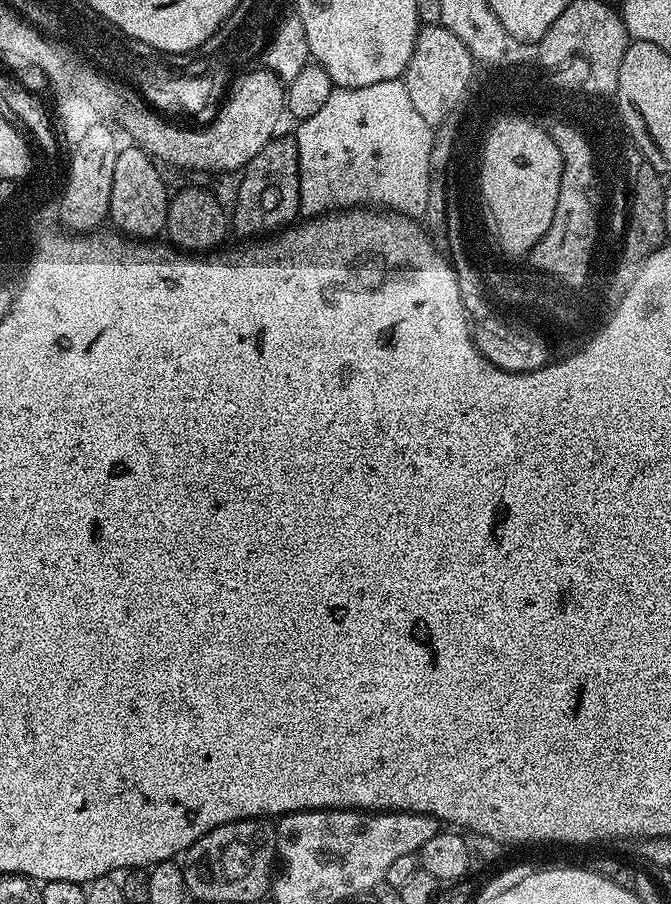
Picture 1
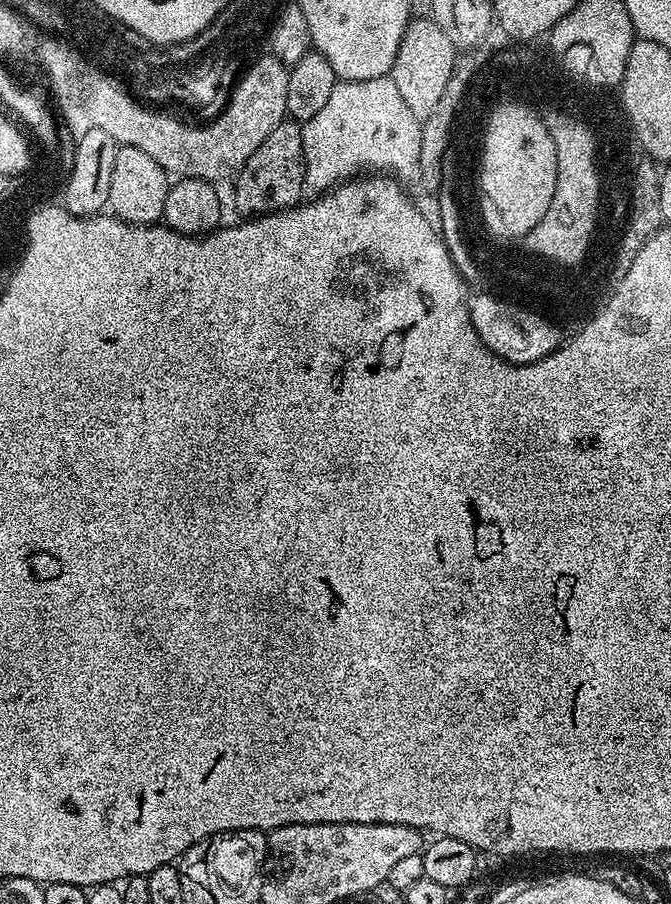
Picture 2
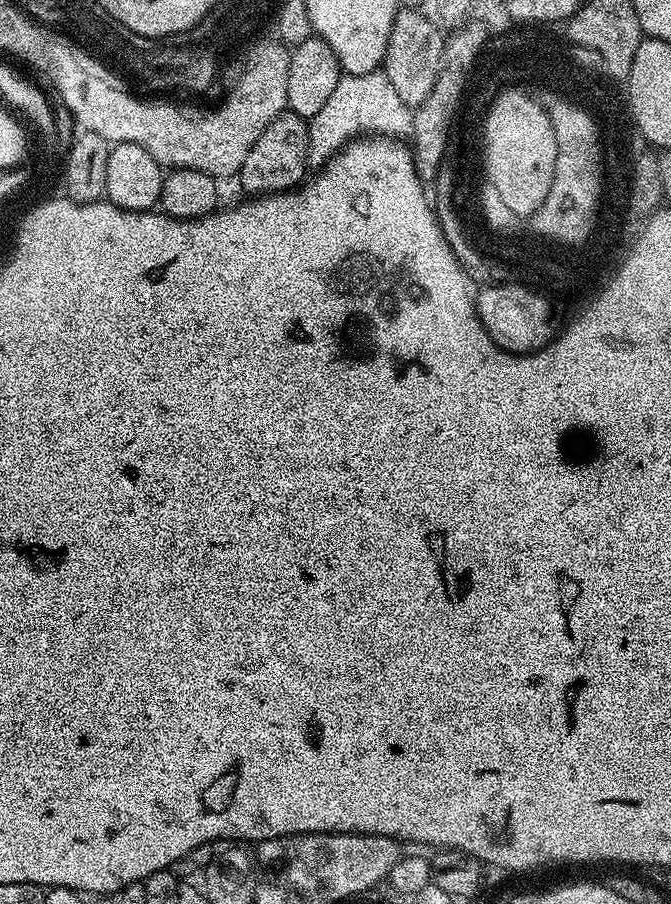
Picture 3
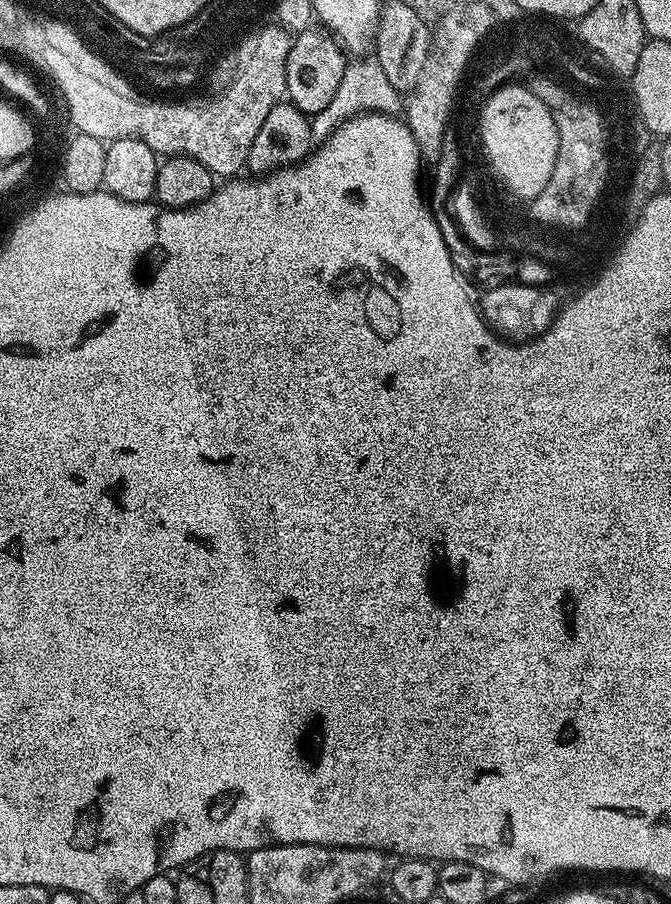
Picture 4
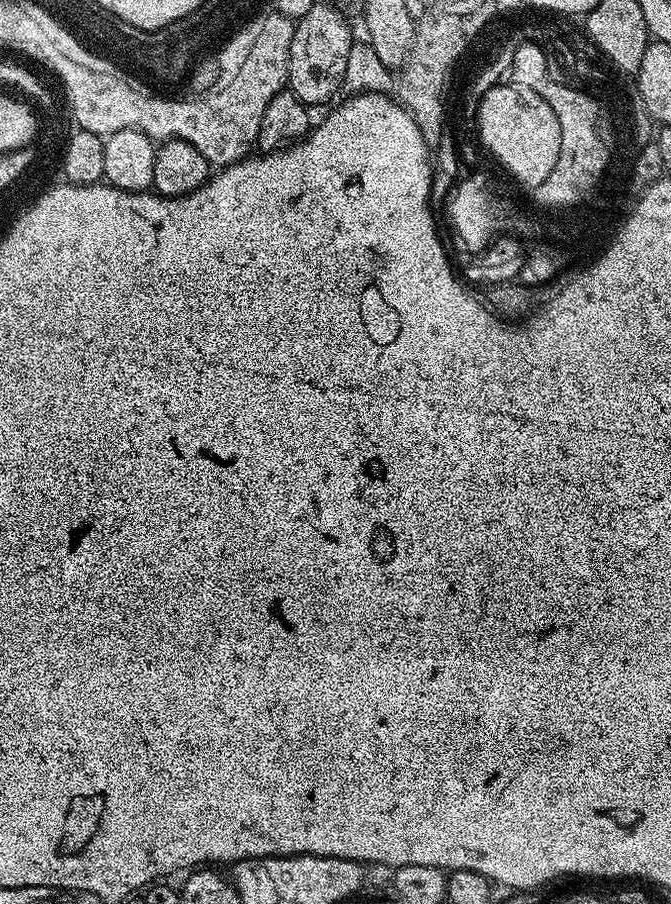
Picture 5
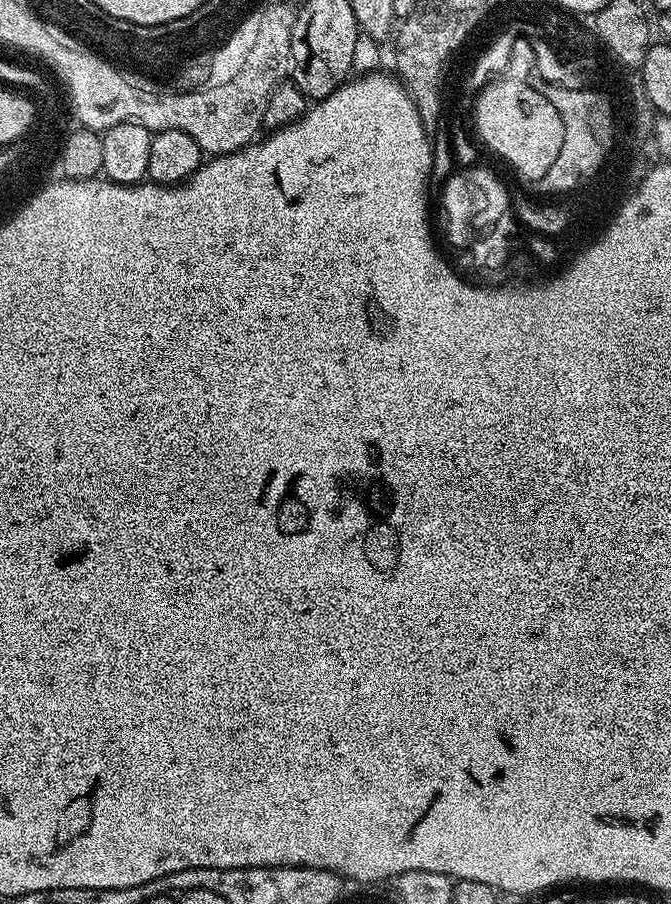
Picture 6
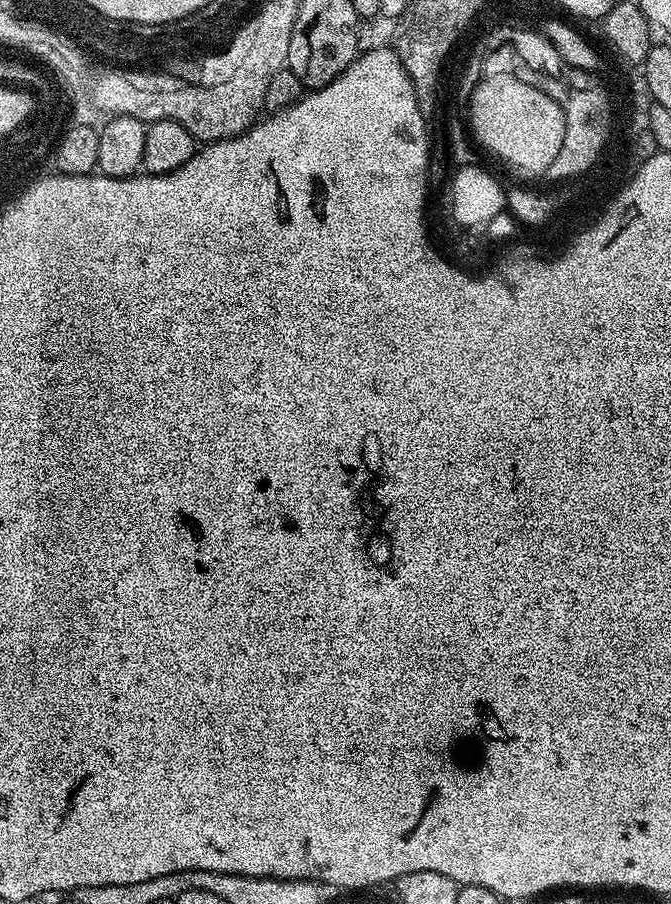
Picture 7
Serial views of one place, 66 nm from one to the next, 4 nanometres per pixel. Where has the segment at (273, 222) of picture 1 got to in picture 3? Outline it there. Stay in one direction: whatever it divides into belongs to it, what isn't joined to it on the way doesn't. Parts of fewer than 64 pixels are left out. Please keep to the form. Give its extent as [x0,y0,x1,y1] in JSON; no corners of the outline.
[238,110,309,198]

